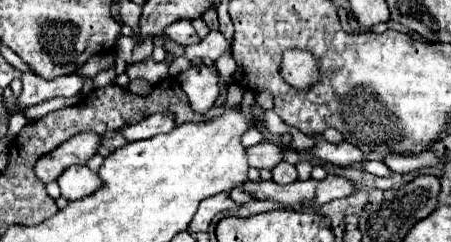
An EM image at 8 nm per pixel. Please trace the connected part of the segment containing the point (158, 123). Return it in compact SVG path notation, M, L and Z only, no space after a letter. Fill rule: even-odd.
M158 113L150 115L134 125L126 125L120 129L126 141L140 141L140 139L150 139L160 133L170 133L174 129L174 117L170 113Z

